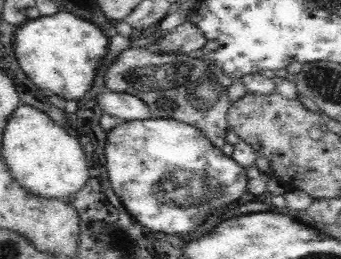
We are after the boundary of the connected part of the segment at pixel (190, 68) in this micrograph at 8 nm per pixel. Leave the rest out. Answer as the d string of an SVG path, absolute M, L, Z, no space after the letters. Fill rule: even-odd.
M148 45L122 51L110 63L110 67L104 75L104 85L107 89L111 89L113 92L129 93L144 100L150 108L152 118L171 118L192 125L200 129L208 137L208 140L218 148L226 145L226 131L230 129L227 111L231 101L227 93L233 82L234 80L220 69L214 68L214 66L210 66L202 60L202 49L190 54L176 54L176 52L166 54L164 52L150 52ZM120 79L124 79L128 87L120 87Z

